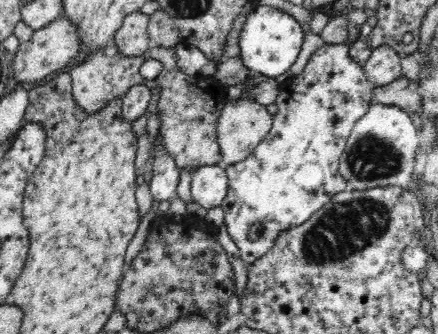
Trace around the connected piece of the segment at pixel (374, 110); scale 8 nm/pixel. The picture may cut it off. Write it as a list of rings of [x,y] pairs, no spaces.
[[[373,103],[360,118],[347,139],[346,149],[339,158],[339,173],[347,181],[348,190],[400,186],[418,191],[415,179],[415,156],[419,150],[418,129],[413,125],[409,111],[395,105]]]

